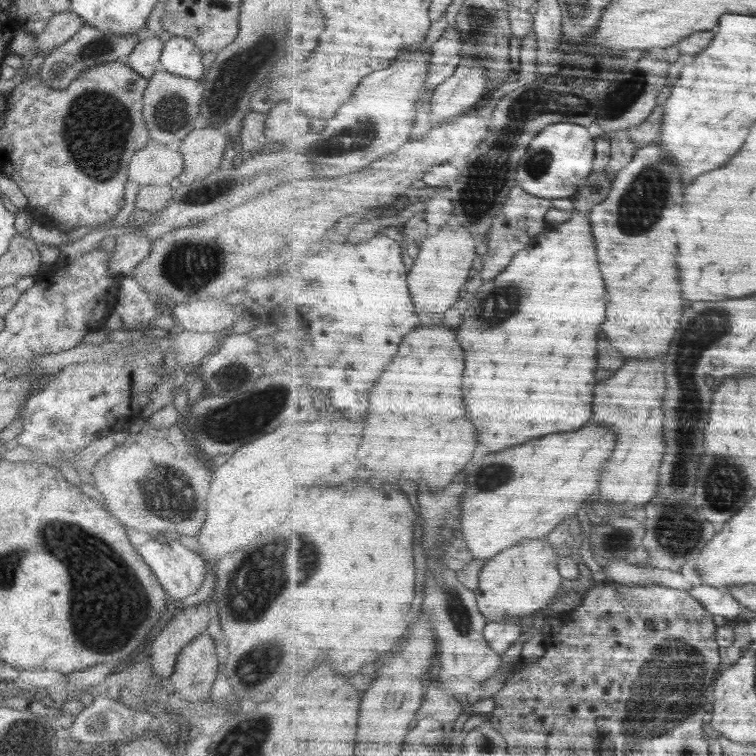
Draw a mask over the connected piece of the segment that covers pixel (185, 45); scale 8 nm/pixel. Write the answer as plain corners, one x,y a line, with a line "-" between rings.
172,36
169,41
163,43
161,66
172,74
199,81
206,73
202,55
192,40

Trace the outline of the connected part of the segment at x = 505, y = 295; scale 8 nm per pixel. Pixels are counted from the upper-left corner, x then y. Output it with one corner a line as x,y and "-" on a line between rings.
575,212
572,219
562,224
550,227
526,249
516,255
512,264
506,268
500,276
484,283
476,293
462,290
460,294
465,302
469,303
467,313
464,314
462,326
458,328
458,340
462,340
462,346
466,348
466,410
470,412
470,418
474,420
474,426
478,428
478,440
482,440
484,446
488,446
490,452
508,450
512,446
524,444
532,438
556,434
556,432
574,432
584,428
592,416
594,416
594,390
596,390
596,370
598,370
598,334
600,326
606,320
606,284
604,276
600,272
600,260
596,252
596,236
591,217
583,216

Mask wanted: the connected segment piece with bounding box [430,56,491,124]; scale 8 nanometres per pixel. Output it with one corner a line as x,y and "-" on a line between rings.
474,56
465,59
454,75
447,81
444,81
440,85
440,88
434,92
431,99
430,114
434,118
438,118
438,121
434,121
435,124
444,122
444,120
448,120
452,116
460,116
466,110
473,110
480,107
474,106
474,104
478,104
484,98
488,86
491,86
490,78
488,78
488,64
486,64
486,59
488,58
474,58

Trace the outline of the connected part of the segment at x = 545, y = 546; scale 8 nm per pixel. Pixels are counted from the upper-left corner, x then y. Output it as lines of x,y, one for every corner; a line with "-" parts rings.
548,538
526,539
487,560
477,590
479,609
489,622
521,620
530,623
534,613
551,606
565,584
565,562

